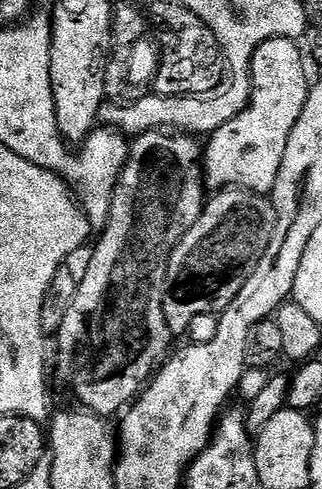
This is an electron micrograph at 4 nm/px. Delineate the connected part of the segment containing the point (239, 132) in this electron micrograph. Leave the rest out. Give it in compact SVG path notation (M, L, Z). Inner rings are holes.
M272 37L267 39L261 44L255 51L253 56L253 64L251 66L251 80L253 83L253 95L248 105L245 106L244 111L239 115L235 115L235 119L231 119L231 123L223 123L223 127L219 127L213 134L208 138L207 144L203 149L203 168L205 171L205 179L208 188L213 191L220 191L226 187L236 187L239 189L250 189L256 193L263 193L266 195L272 194L273 188L275 187L275 179L279 175L279 163L283 159L283 151L287 151L287 139L289 138L289 132L291 127L295 127L295 123L299 119L299 115L303 111L305 106L305 94L306 90L301 89L301 84L305 81L305 65L301 62L301 53L303 57L303 49L301 49L296 40L291 37Z

